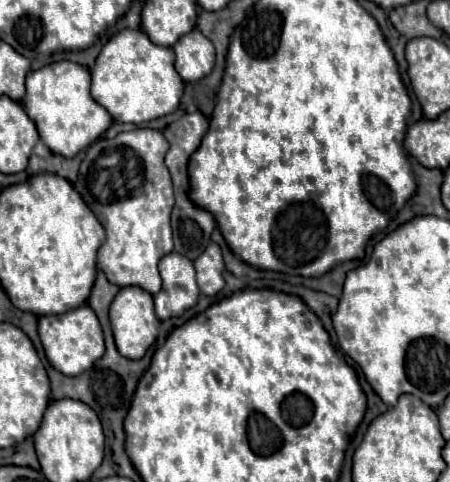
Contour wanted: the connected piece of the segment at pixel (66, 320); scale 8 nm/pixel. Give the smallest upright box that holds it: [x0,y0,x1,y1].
[38,305,104,377]

